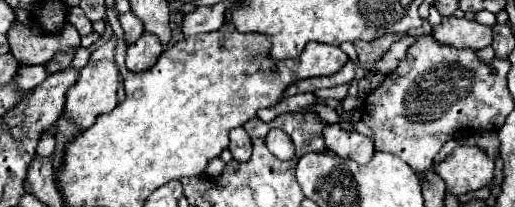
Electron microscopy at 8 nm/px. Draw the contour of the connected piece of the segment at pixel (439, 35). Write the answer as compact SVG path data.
M443 16L441 24L433 26L431 36L439 44L473 50L481 50L493 42L493 30L489 26L481 26L477 22L469 22L467 18L455 16Z

